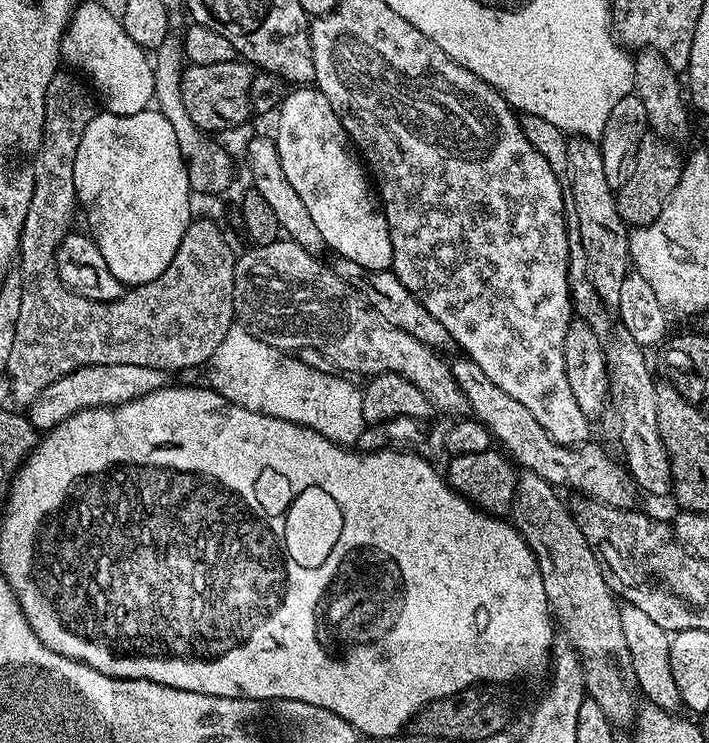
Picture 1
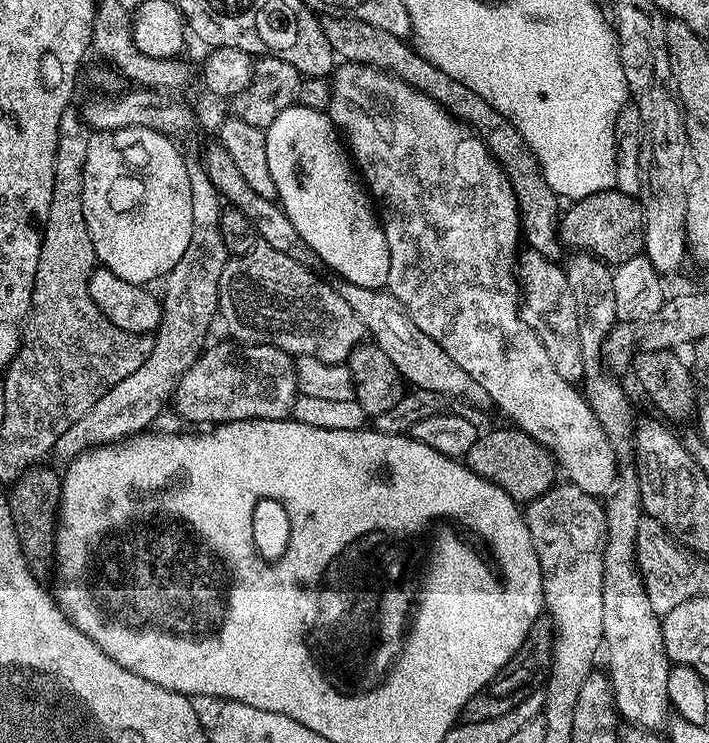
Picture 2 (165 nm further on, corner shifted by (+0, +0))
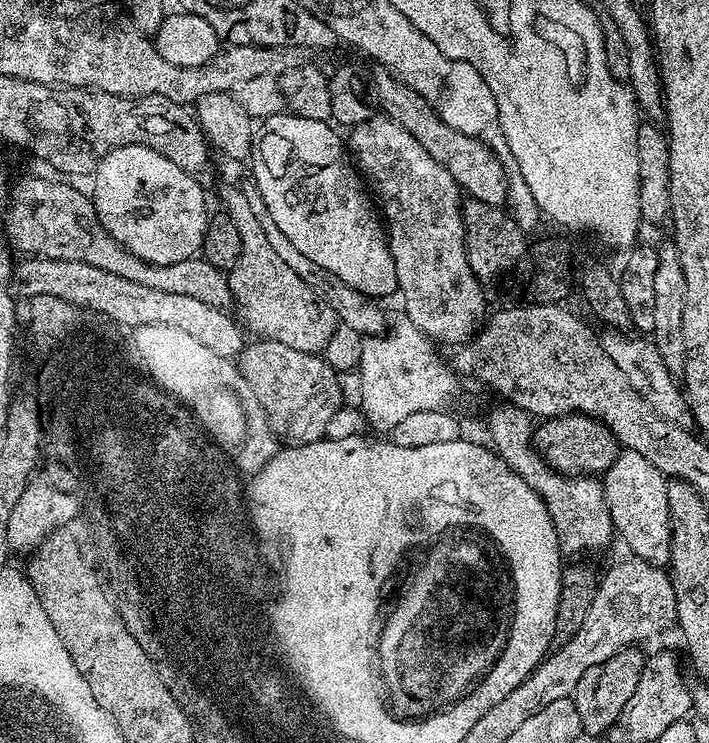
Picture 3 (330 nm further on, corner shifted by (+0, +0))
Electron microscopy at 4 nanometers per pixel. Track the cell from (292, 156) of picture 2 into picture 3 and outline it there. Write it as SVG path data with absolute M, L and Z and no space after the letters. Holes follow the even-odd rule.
M291 114L270 116L259 125L254 140L254 161L256 160L256 184L260 187L263 207L274 218L278 230L290 238L294 250L306 254L310 262L318 262L322 270L330 270L346 286L354 286L366 298L388 296L397 291L394 258L388 249L388 237L381 217L372 209L373 201L366 191L349 149L340 141L327 120L302 118Z

